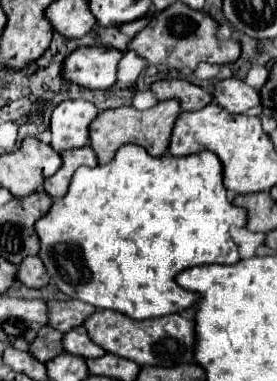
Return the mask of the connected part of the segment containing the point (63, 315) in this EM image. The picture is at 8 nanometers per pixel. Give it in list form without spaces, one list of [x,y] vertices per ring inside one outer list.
[[[50,300],[50,326],[54,326],[60,332],[70,332],[76,326],[82,326],[94,312],[96,308],[90,304],[84,304],[80,300]]]

